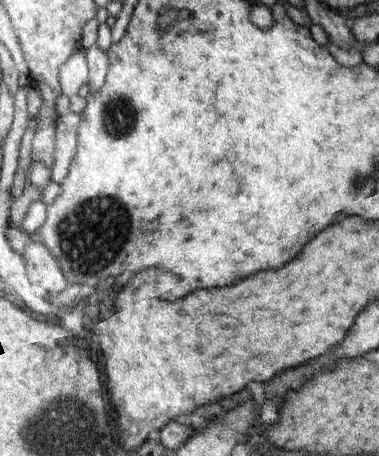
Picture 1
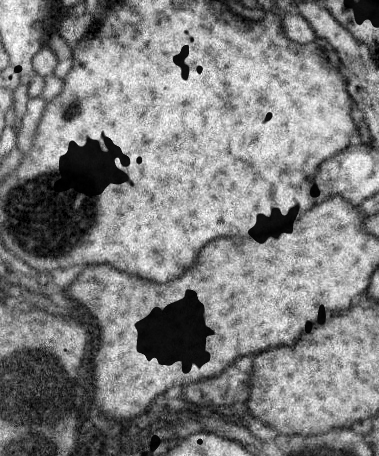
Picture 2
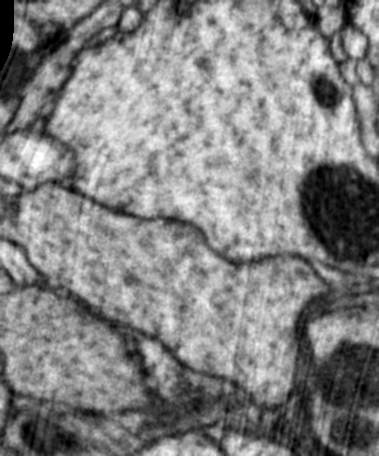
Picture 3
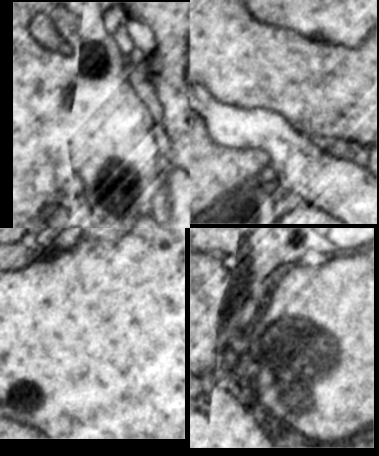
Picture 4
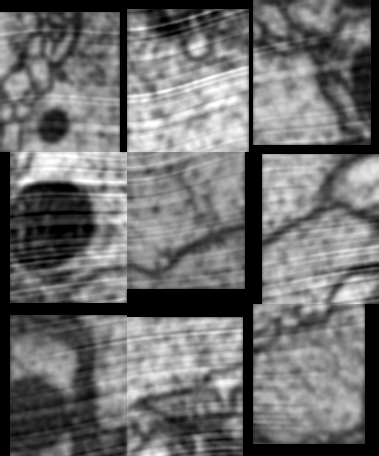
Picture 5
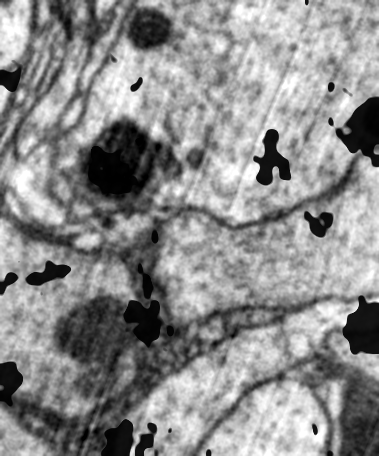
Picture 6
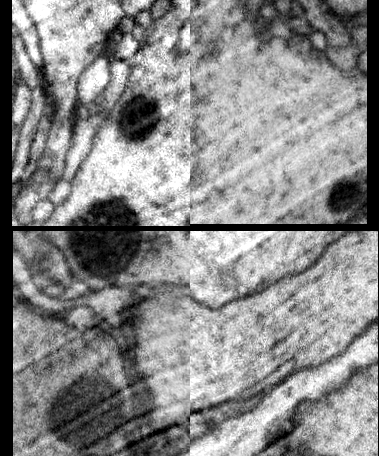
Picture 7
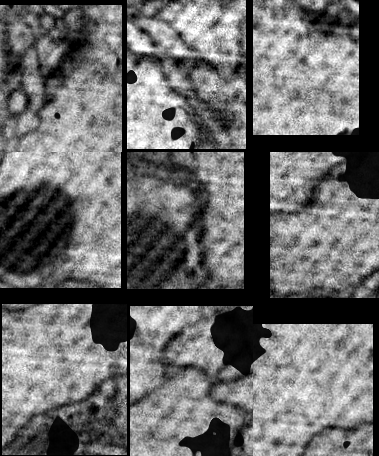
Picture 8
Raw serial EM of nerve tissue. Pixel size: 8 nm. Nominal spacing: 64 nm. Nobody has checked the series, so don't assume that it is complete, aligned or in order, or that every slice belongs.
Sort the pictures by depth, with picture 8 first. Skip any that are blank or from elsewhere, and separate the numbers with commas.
8, 2, 3, 5, 1, 7, 6, 4

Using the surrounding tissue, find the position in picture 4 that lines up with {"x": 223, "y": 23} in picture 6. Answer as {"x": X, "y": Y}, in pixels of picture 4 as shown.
{"x": 28, "y": 86}

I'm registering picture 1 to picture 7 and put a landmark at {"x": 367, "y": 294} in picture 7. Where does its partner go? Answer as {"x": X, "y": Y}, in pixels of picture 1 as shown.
{"x": 356, "y": 290}

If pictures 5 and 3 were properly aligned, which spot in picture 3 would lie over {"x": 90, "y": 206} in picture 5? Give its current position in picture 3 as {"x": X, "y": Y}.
{"x": 297, "y": 181}

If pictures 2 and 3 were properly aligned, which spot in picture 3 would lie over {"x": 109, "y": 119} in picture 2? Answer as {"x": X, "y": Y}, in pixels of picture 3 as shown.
{"x": 296, "y": 108}

